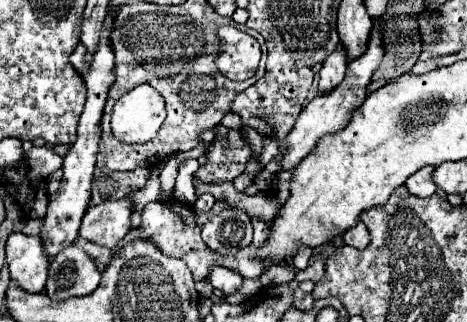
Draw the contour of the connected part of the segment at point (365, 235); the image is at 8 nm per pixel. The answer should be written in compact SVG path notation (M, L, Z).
M358 221L352 229L348 229L344 235L342 235L344 243L350 245L350 247L356 247L356 249L366 249L368 243L370 243L370 233L366 229L366 225L362 221Z

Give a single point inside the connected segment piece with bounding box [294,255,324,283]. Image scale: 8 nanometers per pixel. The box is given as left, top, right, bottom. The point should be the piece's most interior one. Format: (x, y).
(313, 272)

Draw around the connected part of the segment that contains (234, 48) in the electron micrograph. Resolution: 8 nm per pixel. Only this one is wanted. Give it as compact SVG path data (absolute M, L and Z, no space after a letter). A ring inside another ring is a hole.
M220 27L220 57L216 61L220 73L228 79L242 81L256 73L260 61L260 45L254 37L236 27Z

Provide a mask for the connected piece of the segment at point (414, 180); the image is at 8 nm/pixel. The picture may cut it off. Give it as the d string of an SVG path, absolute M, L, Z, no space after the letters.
M424 167L424 169L418 169L416 175L408 177L408 181L406 181L408 191L416 193L416 197L434 195L436 193L436 185L432 181L432 171L434 171L434 167Z

